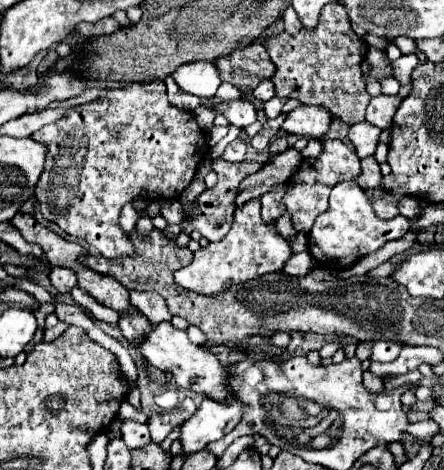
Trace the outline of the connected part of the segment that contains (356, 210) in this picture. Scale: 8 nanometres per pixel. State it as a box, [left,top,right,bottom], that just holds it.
[307,181,409,269]

